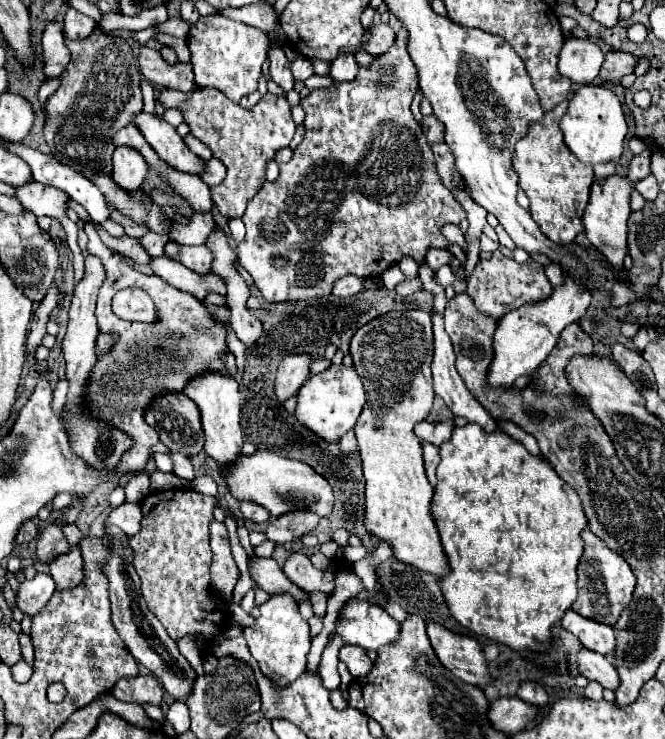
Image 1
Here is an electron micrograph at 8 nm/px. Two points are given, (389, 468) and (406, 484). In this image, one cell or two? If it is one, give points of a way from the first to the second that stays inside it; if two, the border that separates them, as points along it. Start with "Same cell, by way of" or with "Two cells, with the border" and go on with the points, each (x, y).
Same cell, by way of (399, 473)

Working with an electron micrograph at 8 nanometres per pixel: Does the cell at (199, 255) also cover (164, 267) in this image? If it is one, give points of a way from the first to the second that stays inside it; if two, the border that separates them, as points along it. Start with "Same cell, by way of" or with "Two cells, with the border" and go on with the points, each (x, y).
Two cells, with the border (165, 255), (175, 258), (183, 266), (201, 276), (211, 273)

